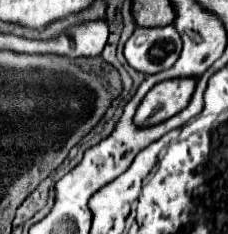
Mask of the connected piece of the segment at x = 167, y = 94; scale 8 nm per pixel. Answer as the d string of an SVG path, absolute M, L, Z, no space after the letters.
M193 76L171 78L155 84L153 90L143 98L135 122L139 122L139 126L153 126L155 122L163 122L171 118L189 104L195 84L197 78Z

